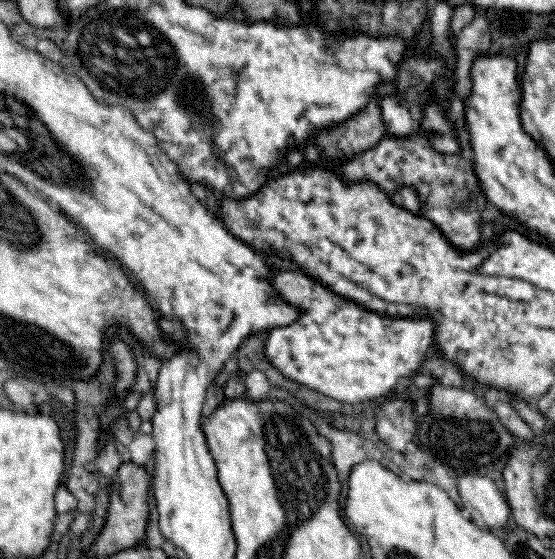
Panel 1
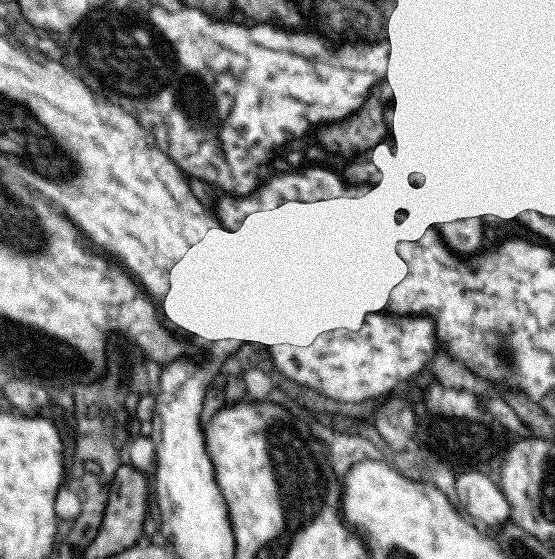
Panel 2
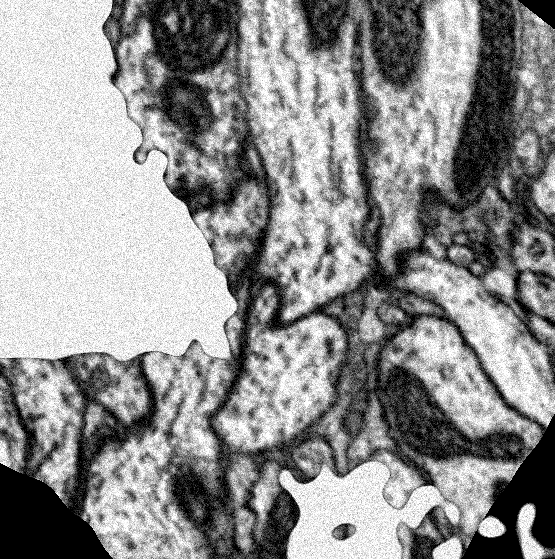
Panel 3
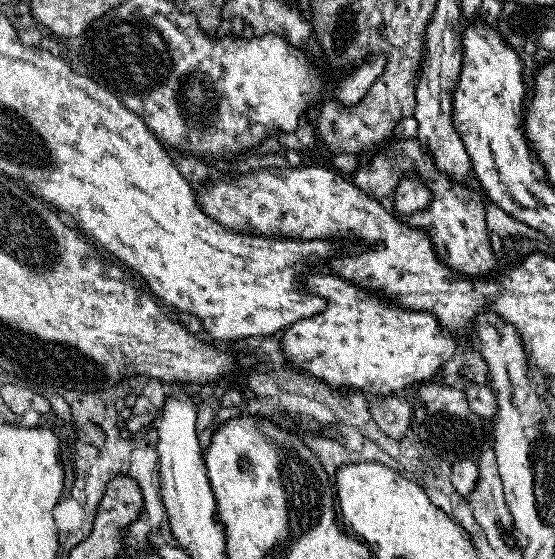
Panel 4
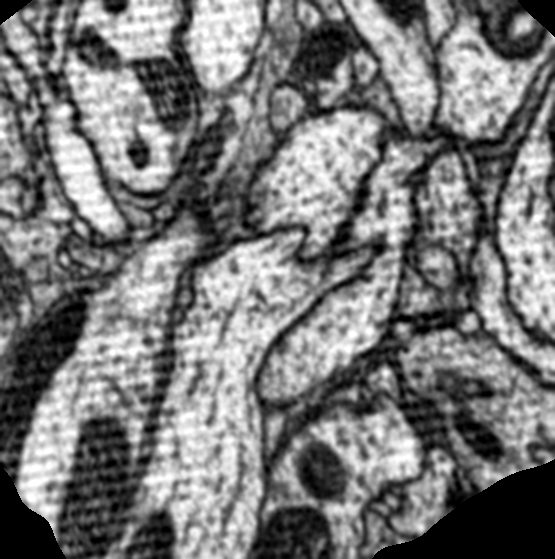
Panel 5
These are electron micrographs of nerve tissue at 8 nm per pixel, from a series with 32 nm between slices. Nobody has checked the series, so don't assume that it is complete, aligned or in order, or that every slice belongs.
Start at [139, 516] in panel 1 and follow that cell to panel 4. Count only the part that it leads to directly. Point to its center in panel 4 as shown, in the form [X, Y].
[122, 504]

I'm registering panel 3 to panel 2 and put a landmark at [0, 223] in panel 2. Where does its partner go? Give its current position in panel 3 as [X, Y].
[403, 26]

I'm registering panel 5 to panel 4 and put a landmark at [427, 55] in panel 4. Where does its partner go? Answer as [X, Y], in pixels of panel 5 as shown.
[531, 368]

